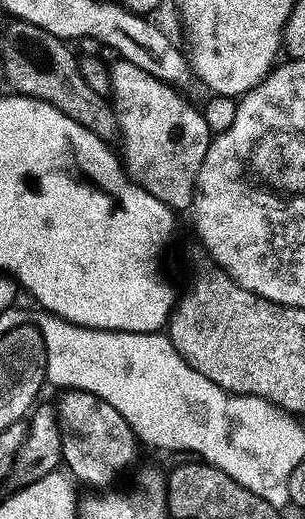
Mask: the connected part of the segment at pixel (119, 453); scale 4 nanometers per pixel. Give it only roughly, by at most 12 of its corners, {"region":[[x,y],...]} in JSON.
{"region":[[91,392],[56,400],[62,464],[107,489],[139,441]]}

